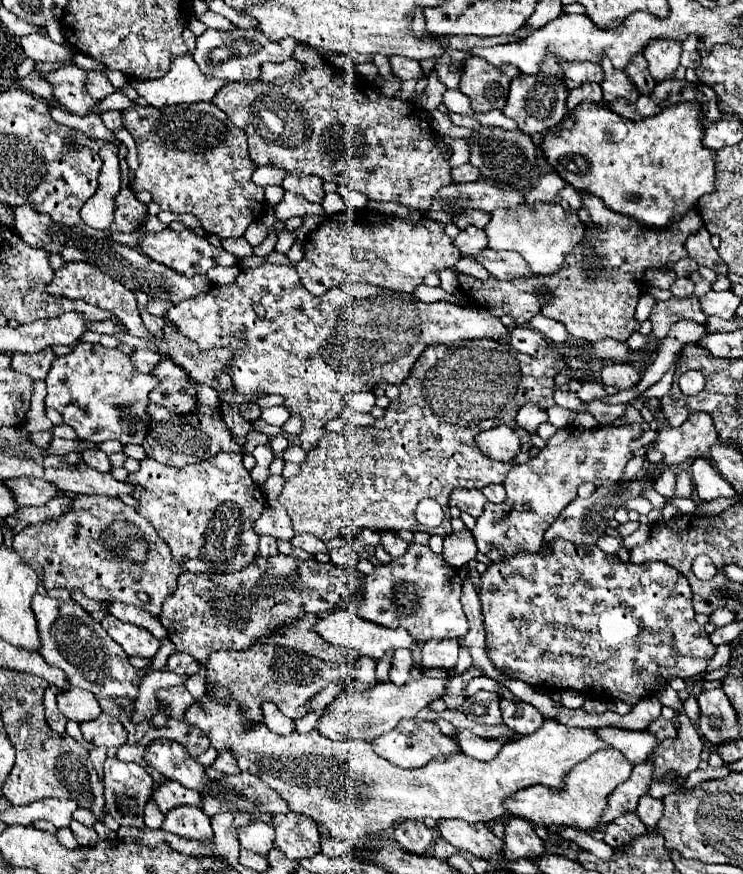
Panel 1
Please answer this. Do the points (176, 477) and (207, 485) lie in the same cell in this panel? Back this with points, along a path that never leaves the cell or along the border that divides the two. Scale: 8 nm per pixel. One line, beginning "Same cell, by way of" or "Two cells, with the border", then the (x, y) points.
Same cell, by way of (192, 484)

